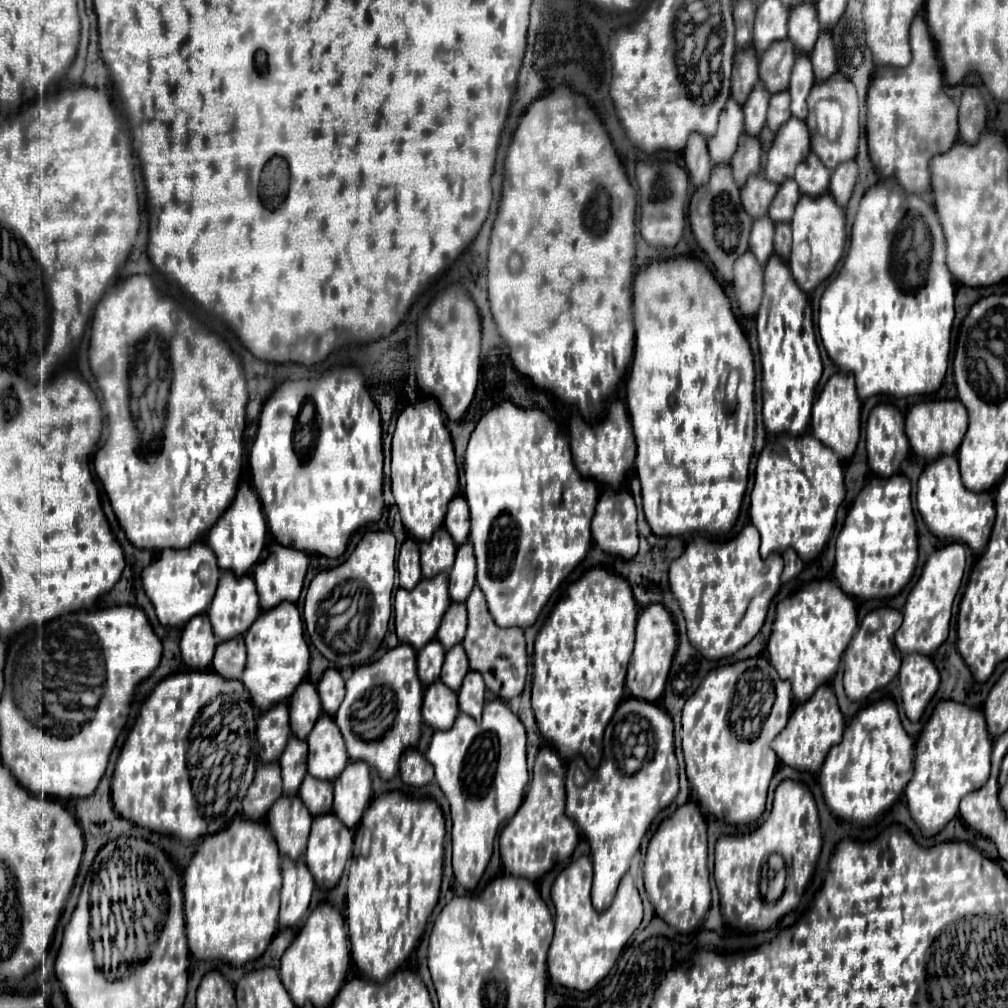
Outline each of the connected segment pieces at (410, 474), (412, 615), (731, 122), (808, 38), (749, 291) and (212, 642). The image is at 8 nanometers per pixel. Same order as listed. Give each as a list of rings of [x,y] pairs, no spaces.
[[[422,398],[414,404],[402,408],[396,420],[396,430],[392,438],[392,494],[400,508],[402,524],[410,536],[416,540],[430,540],[434,530],[442,526],[448,502],[459,493],[458,465],[450,432],[442,418],[442,408],[436,398]]]
[[[440,572],[440,576],[434,576],[432,580],[422,578],[414,590],[398,588],[394,596],[394,624],[396,624],[398,640],[404,644],[412,644],[412,648],[420,650],[424,644],[428,644],[428,640],[436,638],[436,630],[448,606],[450,606],[450,594],[448,594],[446,572]]]
[[[730,96],[726,100],[726,106],[720,112],[716,136],[708,138],[708,150],[710,150],[710,158],[714,164],[730,162],[730,158],[736,150],[736,144],[738,144],[738,136],[742,132],[744,132],[742,106]]]
[[[796,4],[790,10],[788,18],[788,38],[796,46],[796,50],[810,54],[816,38],[820,34],[820,22],[816,20],[816,6],[814,4]]]
[[[748,250],[744,256],[738,256],[734,264],[734,294],[740,310],[746,316],[754,316],[758,312],[762,300],[762,274],[764,266],[754,258]]]
[[[202,612],[200,616],[194,616],[184,626],[182,640],[180,640],[182,660],[192,670],[210,668],[210,662],[214,658],[216,644],[218,644],[218,640],[216,640],[216,636],[212,632],[210,618],[208,618],[206,612]]]

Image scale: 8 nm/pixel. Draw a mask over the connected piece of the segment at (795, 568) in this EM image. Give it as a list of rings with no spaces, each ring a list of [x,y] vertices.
[[[788,548],[788,552],[782,552],[782,558],[784,558],[782,582],[788,582],[800,574],[800,570],[804,568],[804,562],[800,560],[800,556],[796,556],[796,552],[792,552],[792,548]]]

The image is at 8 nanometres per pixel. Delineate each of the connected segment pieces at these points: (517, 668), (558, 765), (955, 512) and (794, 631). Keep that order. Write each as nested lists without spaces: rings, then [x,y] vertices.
[[[476,584],[474,590],[470,592],[466,600],[468,608],[468,632],[462,642],[468,660],[470,660],[470,670],[478,670],[486,682],[486,688],[494,692],[500,700],[510,700],[518,696],[524,690],[524,680],[526,680],[526,642],[524,634],[520,628],[500,628],[494,620],[492,614],[488,612],[484,592],[480,592],[480,586]]]
[[[540,748],[528,792],[518,812],[508,820],[500,832],[500,856],[504,868],[516,878],[540,880],[556,862],[570,858],[578,842],[578,828],[568,820],[564,812],[564,764],[554,748]]]
[[[938,456],[920,476],[916,494],[918,512],[922,514],[928,530],[938,538],[952,538],[968,544],[976,554],[982,554],[994,524],[994,498],[988,492],[970,492],[960,480],[958,460],[954,456]]]
[[[812,580],[796,594],[778,602],[766,650],[778,676],[792,684],[792,694],[798,702],[808,700],[818,686],[832,680],[856,628],[854,598],[832,580]]]

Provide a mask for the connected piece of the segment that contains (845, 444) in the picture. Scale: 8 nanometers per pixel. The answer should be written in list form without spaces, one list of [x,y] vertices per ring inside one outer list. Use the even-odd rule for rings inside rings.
[[[838,370],[822,388],[820,396],[812,406],[812,434],[822,444],[828,444],[828,448],[832,448],[842,460],[852,458],[860,438],[860,398],[856,394],[856,386],[850,372]]]

